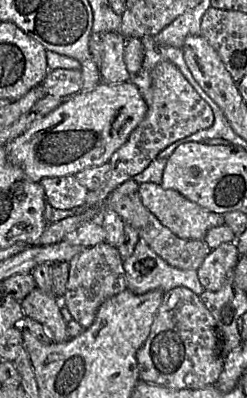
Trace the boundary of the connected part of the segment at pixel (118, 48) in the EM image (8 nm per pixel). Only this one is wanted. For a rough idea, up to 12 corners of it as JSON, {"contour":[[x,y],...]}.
{"contour":[[118,32],[100,35],[100,75],[107,83],[128,82],[126,39]]}

